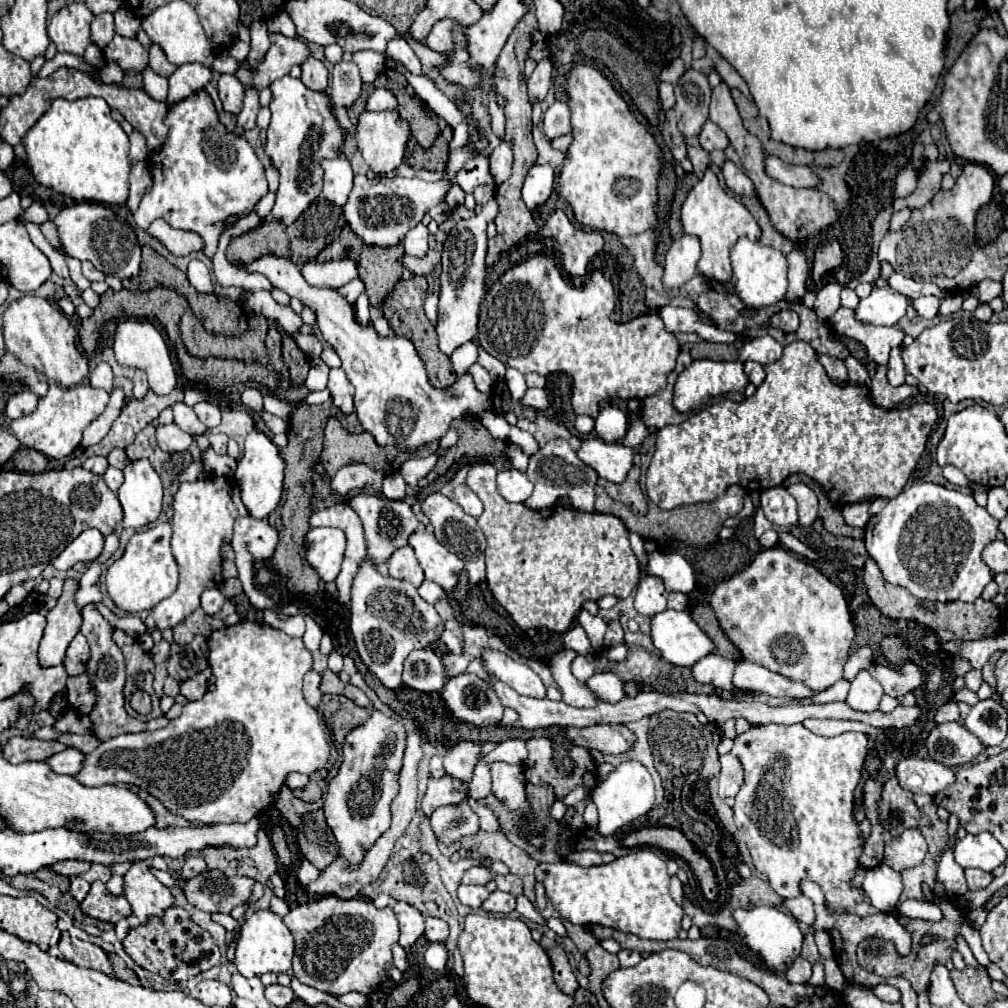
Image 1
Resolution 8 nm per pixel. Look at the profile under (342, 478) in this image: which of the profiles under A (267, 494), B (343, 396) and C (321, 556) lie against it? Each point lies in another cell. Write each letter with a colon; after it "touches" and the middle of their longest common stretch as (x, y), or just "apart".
A: apart
B: apart
C: apart

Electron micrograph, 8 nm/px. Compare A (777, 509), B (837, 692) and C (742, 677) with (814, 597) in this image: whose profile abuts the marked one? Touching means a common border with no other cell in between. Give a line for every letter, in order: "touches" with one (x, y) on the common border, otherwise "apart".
A: apart
B: touches (831, 686)
C: touches (780, 674)

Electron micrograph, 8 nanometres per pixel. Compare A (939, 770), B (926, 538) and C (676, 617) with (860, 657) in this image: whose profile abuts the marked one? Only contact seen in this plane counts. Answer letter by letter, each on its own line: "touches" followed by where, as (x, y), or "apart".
A: apart
B: apart
C: apart

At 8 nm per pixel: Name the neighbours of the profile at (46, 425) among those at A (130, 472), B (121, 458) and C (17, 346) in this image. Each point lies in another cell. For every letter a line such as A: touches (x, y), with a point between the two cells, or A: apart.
A: apart
B: apart
C: touches (63, 386)

